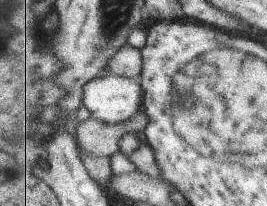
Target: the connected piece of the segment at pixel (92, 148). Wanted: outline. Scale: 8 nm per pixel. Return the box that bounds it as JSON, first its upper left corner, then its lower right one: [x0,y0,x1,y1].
[74,112,149,159]

